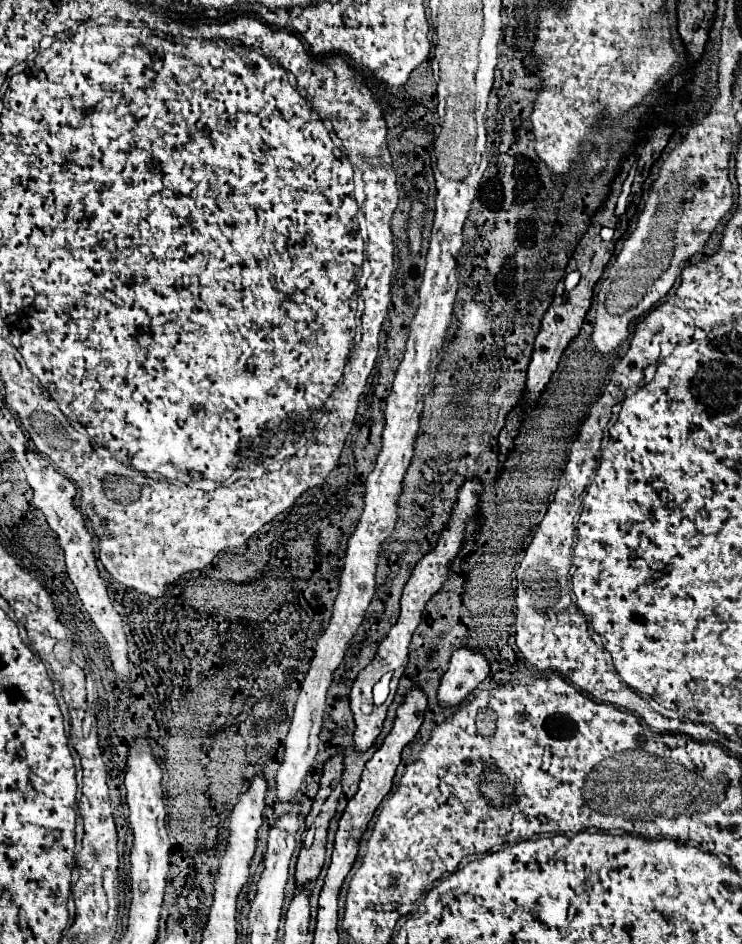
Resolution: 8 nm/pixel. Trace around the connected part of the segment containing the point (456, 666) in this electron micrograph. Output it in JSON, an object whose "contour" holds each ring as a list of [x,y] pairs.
{"contour":[[[456,650],[438,688],[440,708],[456,708],[488,676],[488,660],[472,650]]]}

